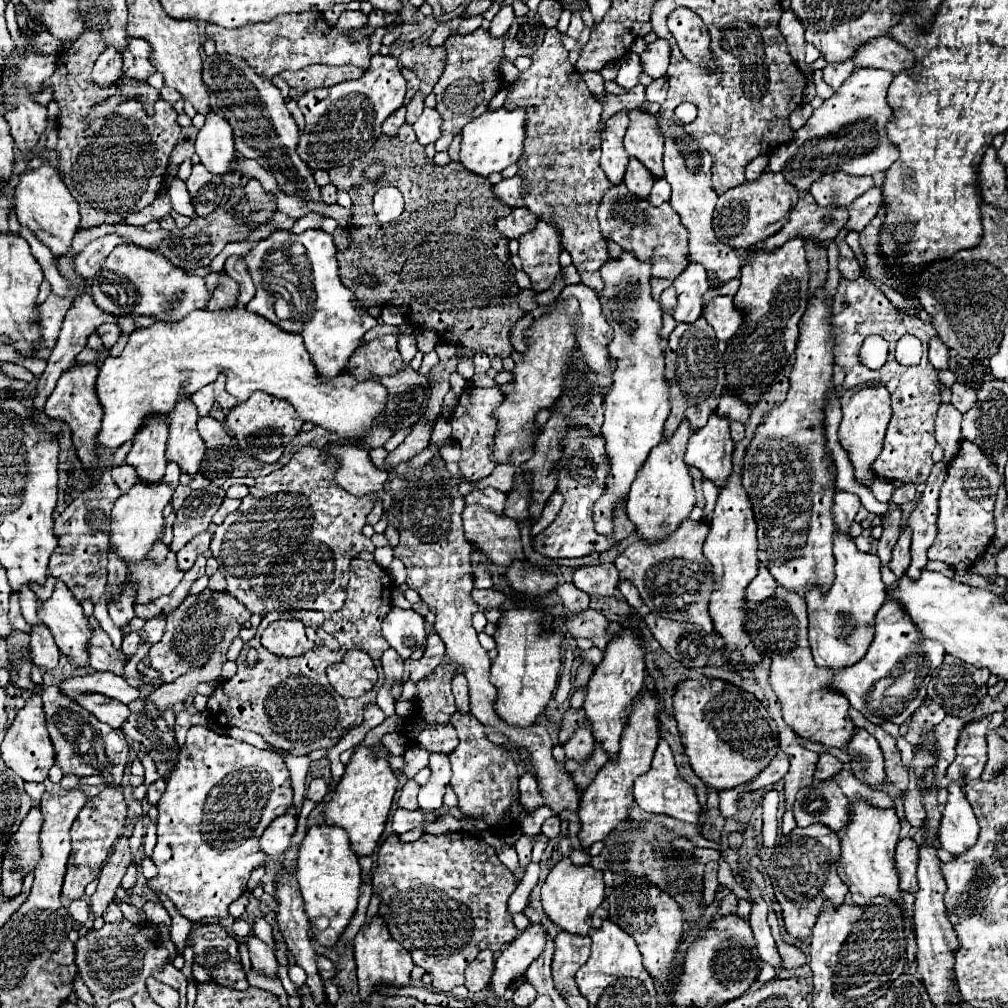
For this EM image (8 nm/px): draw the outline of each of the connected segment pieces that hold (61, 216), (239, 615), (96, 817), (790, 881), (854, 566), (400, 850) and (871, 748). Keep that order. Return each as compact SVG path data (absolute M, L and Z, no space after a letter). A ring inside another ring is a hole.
M45 160L39 168L23 168L19 172L19 184L15 188L15 214L21 224L29 226L33 234L51 248L53 256L61 256L69 250L73 234L79 230L77 200L65 188L59 170Z
M207 588L201 594L193 594L193 598L185 598L181 606L167 616L163 638L151 646L147 654L149 666L161 674L163 682L173 682L177 676L183 676L193 668L201 668L201 664L213 656L221 636L225 634L225 624L231 624L233 620L245 624L249 618L251 614L247 608L239 604L239 600L233 600L229 592L213 592Z
M105 786L95 798L87 802L87 806L79 812L79 816L73 822L71 828L71 840L73 840L73 850L69 854L67 862L67 874L65 874L65 884L63 884L63 896L69 900L77 900L83 896L85 886L95 880L113 848L113 844L119 840L123 828L127 822L127 802L123 798L123 788L117 786Z
M823 824L795 828L791 834L781 836L769 860L767 874L773 882L775 898L783 910L783 922L793 938L807 938L821 912L823 900L839 906L845 900L847 888L837 874L835 862L839 858L839 836Z
M835 530L835 580L829 592L821 592L821 588L809 588L805 592L809 606L809 644L817 666L839 670L853 666L865 656L875 634L875 614L887 598L879 566L881 560L877 560L877 554L861 552L851 536Z
M449 832L449 834L439 834L439 836L435 836L435 834L423 834L423 836L421 836L419 840L415 840L415 842L401 842L397 834L387 836L387 840L381 844L381 848L379 848L379 852L377 852L377 870L375 870L375 874L373 874L371 884L373 884L373 892L381 898L377 916L387 924L387 928L389 928L393 940L397 940L405 950L411 952L413 964L421 966L427 974L431 974L431 978L433 978L431 984L433 984L435 990L445 990L445 992L449 992L449 990L453 990L455 986L461 986L461 984L465 982L465 978L463 978L465 968L473 962L473 958L475 958L481 950L485 950L485 948L487 948L487 950L493 950L493 952L495 952L495 950L501 950L501 948L505 948L509 942L513 942L515 936L519 934L519 930L517 930L515 924L513 924L513 914L507 910L507 900L509 900L509 896L515 892L515 888L517 888L517 878L515 878L515 874L497 858L495 848L491 848L485 840L479 842L479 840L477 840L475 836L471 836L469 832Z
M857 728L847 744L847 754L851 756L851 772L867 782L871 788L877 788L885 780L883 772L883 752L873 734Z

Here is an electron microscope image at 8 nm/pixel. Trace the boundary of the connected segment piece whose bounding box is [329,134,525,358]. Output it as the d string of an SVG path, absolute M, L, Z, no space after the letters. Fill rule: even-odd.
M379 136L377 144L357 158L353 164L345 168L331 168L329 170L331 182L345 190L351 200L351 220L349 220L349 232L351 232L351 246L339 254L339 276L343 284L355 294L355 300L361 304L361 308L369 306L385 306L391 304L405 312L405 320L419 328L435 330L437 336L445 342L469 348L473 352L483 352L489 358L501 356L507 358L513 352L511 346L511 330L515 328L515 322L523 318L523 310L517 304L517 280L515 280L515 266L511 266L509 260L509 246L507 240L491 228L491 222L495 218L501 218L511 212L507 204L501 204L493 196L493 184L487 180L487 176L477 176L475 172L463 170L459 162L449 162L447 166L437 166L433 160L429 160L423 152L423 146L417 142L405 144L397 136ZM373 162L385 164L385 174L379 180L367 180L365 168ZM383 182L395 182L395 186L403 192L407 198L405 212L401 220L393 224L381 224L373 214L373 194L375 188ZM363 276L373 276L377 282L373 286L363 284Z

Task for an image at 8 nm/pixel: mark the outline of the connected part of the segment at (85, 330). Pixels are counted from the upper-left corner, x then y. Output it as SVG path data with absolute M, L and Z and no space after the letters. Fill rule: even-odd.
M83 282L83 284L79 286L77 294L75 294L75 300L73 300L73 304L71 304L71 308L69 308L65 320L63 320L61 334L59 334L57 344L55 344L55 348L53 348L49 360L47 360L47 368L45 368L45 372L39 376L39 382L37 382L37 396L35 396L35 408L37 408L37 410L43 410L45 398L53 392L53 386L55 386L57 378L61 376L63 370L67 370L67 368L71 366L71 362L75 360L75 356L87 346L87 338L91 336L91 332L97 330L103 323L117 323L117 320L118 318L116 316L101 312L101 310L93 304L93 300L91 300L91 296L89 296L89 292L87 292L87 284Z

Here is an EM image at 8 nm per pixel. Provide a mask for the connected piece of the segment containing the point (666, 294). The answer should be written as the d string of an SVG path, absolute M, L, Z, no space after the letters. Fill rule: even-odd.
M671 286L671 288L663 290L663 294L661 294L661 298L659 298L659 300L661 300L661 306L663 306L663 310L673 313L677 305L677 294L675 294L675 288Z

